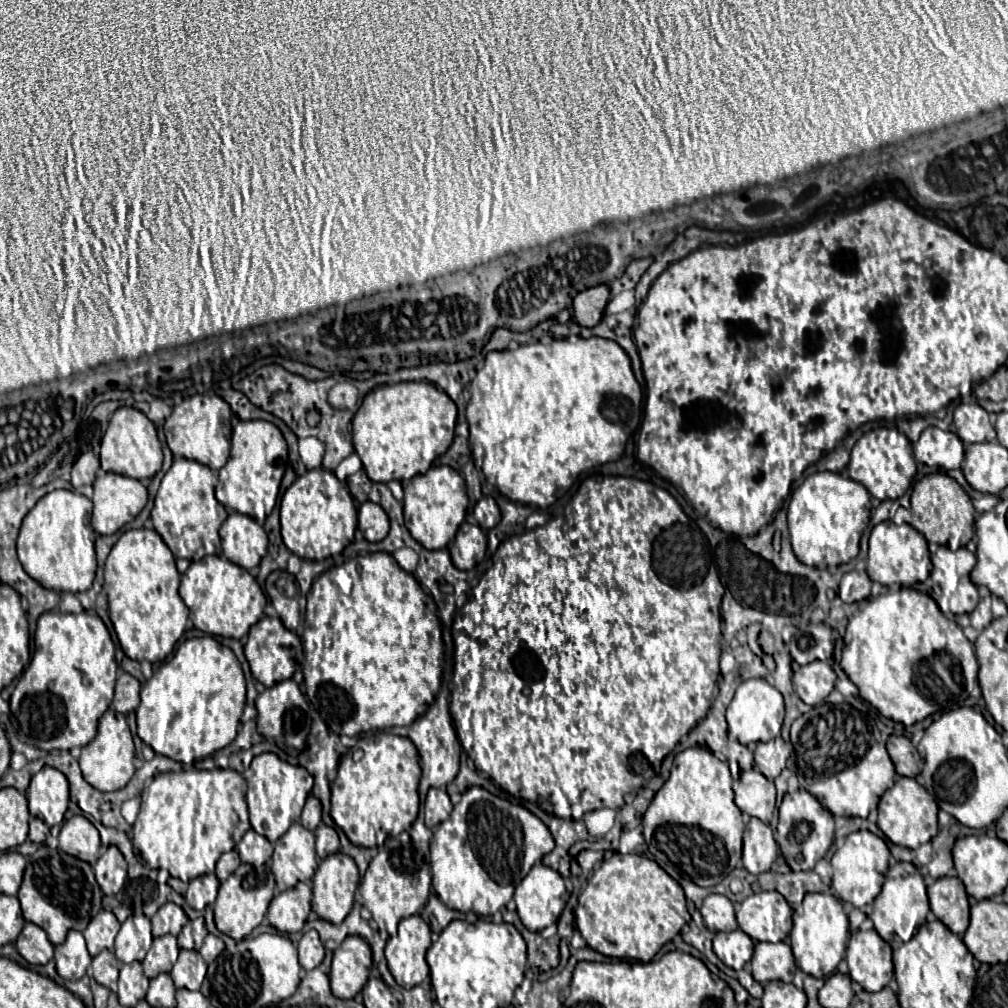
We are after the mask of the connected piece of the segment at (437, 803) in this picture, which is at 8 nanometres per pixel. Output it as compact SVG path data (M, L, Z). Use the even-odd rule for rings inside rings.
M430 788L426 802L424 802L424 812L426 812L426 826L428 828L436 828L438 824L442 824L452 812L452 802L450 802L446 790Z

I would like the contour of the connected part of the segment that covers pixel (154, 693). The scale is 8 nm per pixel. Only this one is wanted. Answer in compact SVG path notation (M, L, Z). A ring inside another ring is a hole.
M212 636L190 638L180 644L170 660L166 660L154 676L140 690L140 706L136 710L138 716L138 736L154 748L156 754L168 756L182 764L192 764L210 756L212 752L228 746L238 732L242 708L246 702L246 680L242 668L228 646L222 646Z

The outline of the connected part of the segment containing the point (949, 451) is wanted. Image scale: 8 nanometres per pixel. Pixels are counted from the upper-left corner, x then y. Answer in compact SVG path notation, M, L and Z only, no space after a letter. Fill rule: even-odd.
M928 426L914 444L914 458L926 466L954 470L964 460L964 444L954 432Z

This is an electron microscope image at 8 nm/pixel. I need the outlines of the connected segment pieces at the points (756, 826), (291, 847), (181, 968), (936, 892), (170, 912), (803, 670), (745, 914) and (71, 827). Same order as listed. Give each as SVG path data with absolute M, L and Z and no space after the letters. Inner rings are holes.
M750 818L743 835L742 862L750 874L768 872L778 856L772 828L758 818Z
M294 822L288 832L276 840L272 856L272 872L278 890L288 890L298 882L306 882L318 868L314 850L314 832Z
M180 950L178 962L170 972L176 988L200 990L202 980L206 976L206 962L196 950Z
M948 876L938 878L934 884L928 886L928 898L934 916L942 920L950 928L950 932L962 936L970 920L968 894L964 890L962 880Z
M172 902L158 908L158 912L152 918L152 936L164 936L164 934L178 934L180 928L188 922L188 916L184 910Z
M814 660L806 666L794 666L794 690L796 694L810 706L816 706L822 702L832 690L834 690L836 674L830 664Z
M758 892L738 906L736 920L756 942L782 942L792 930L792 908L778 892Z
M72 816L64 822L60 830L60 850L88 864L96 864L98 850L100 850L100 834L94 824L84 816Z

